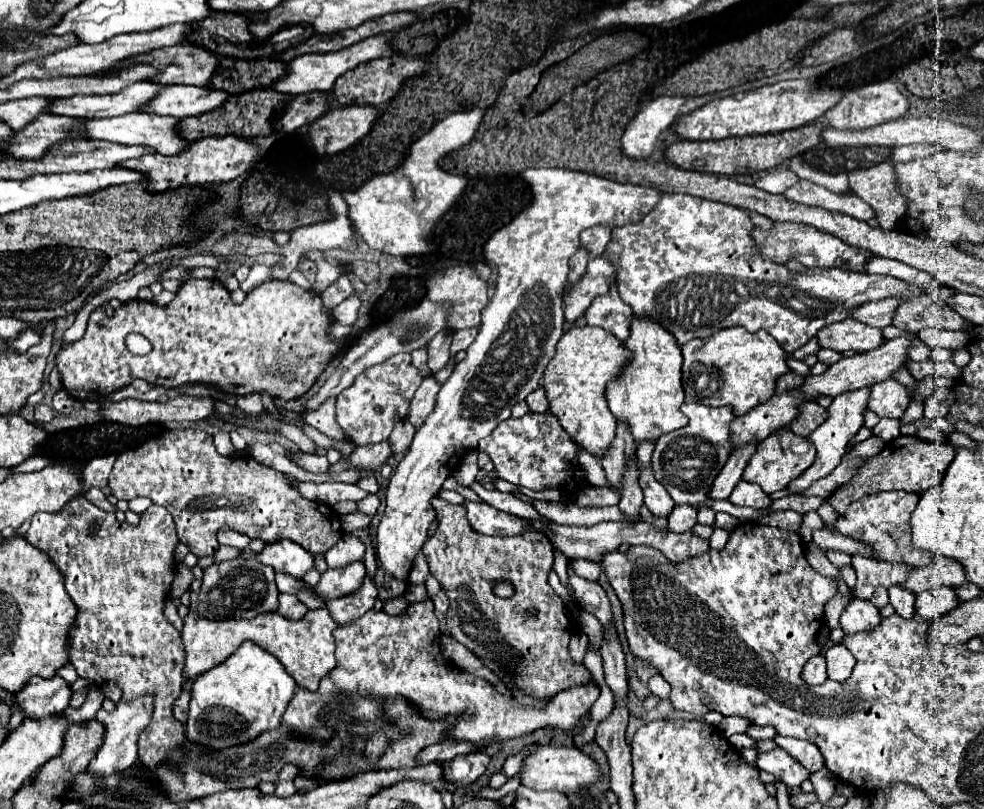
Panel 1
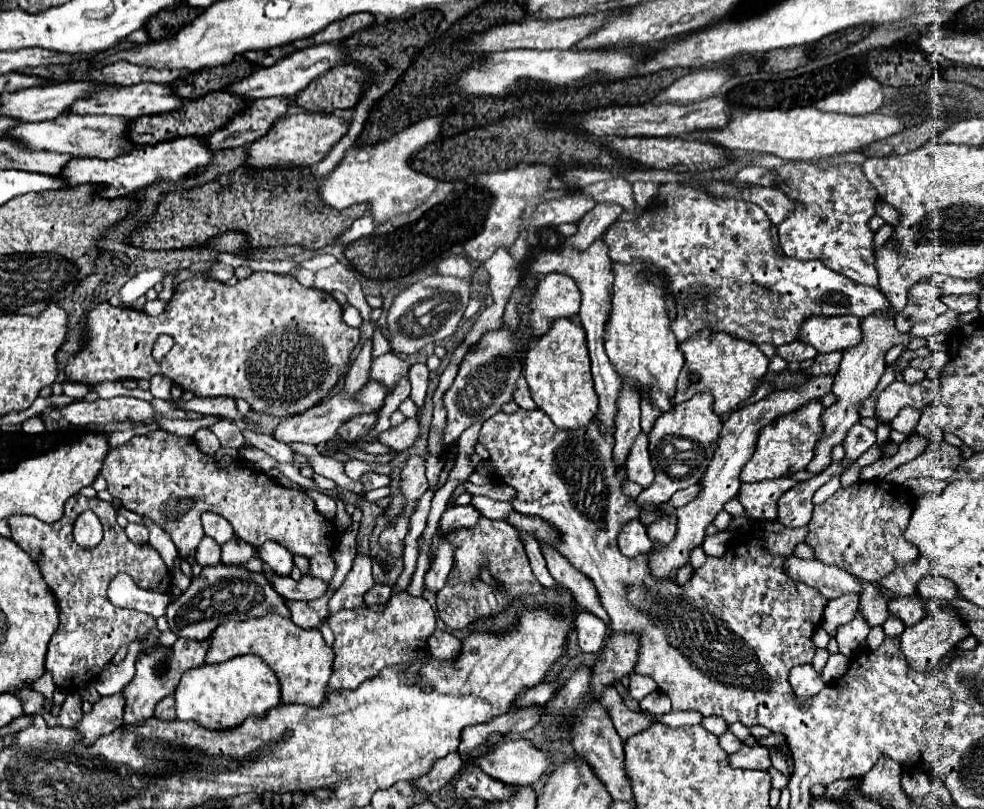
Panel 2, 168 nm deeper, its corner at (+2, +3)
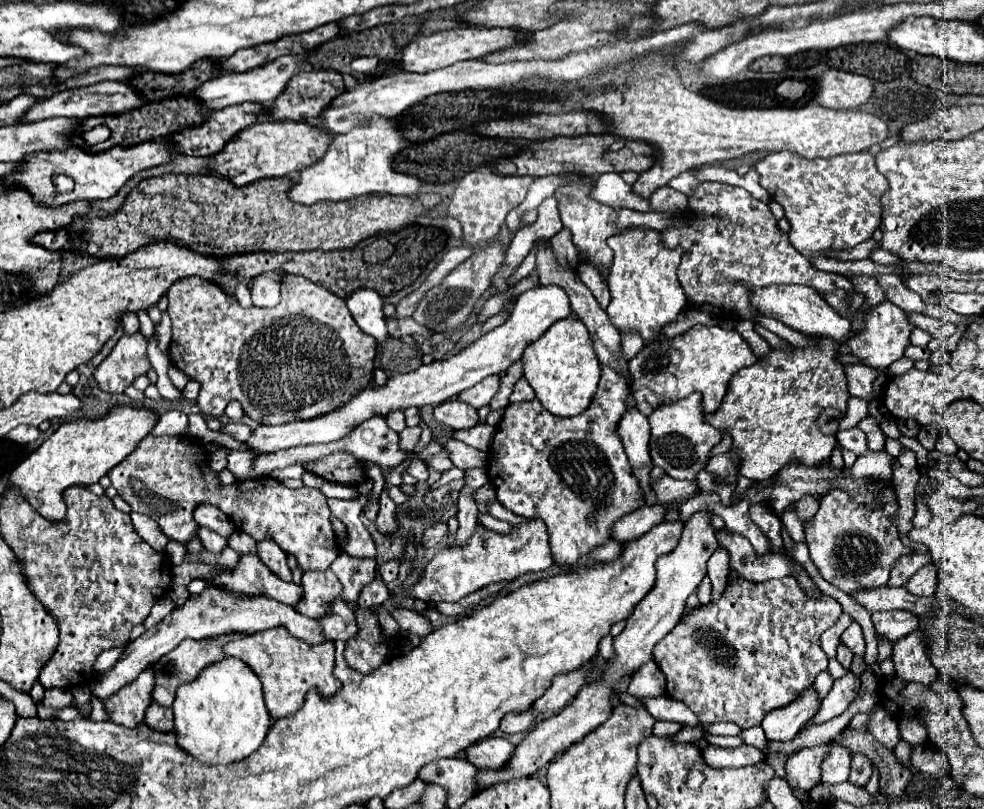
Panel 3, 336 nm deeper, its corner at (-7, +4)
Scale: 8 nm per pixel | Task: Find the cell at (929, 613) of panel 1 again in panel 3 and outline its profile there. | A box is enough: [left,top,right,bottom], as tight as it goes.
[872,610,918,644]

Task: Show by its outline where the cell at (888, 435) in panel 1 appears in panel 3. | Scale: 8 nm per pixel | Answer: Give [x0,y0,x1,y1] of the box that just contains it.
[836,428,868,456]

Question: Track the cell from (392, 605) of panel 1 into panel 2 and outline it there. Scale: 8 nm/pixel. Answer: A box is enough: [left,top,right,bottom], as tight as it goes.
[365,585,393,605]

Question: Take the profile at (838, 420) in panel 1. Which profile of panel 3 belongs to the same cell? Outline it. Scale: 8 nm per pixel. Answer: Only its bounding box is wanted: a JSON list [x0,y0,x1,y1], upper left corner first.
[848,300,914,368]

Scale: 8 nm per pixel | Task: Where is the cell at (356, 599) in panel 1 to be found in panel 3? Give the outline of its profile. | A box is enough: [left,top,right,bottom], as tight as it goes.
[330,552,376,602]

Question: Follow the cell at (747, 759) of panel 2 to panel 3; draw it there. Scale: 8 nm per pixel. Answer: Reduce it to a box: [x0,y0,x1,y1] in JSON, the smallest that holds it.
[700,746,764,768]

